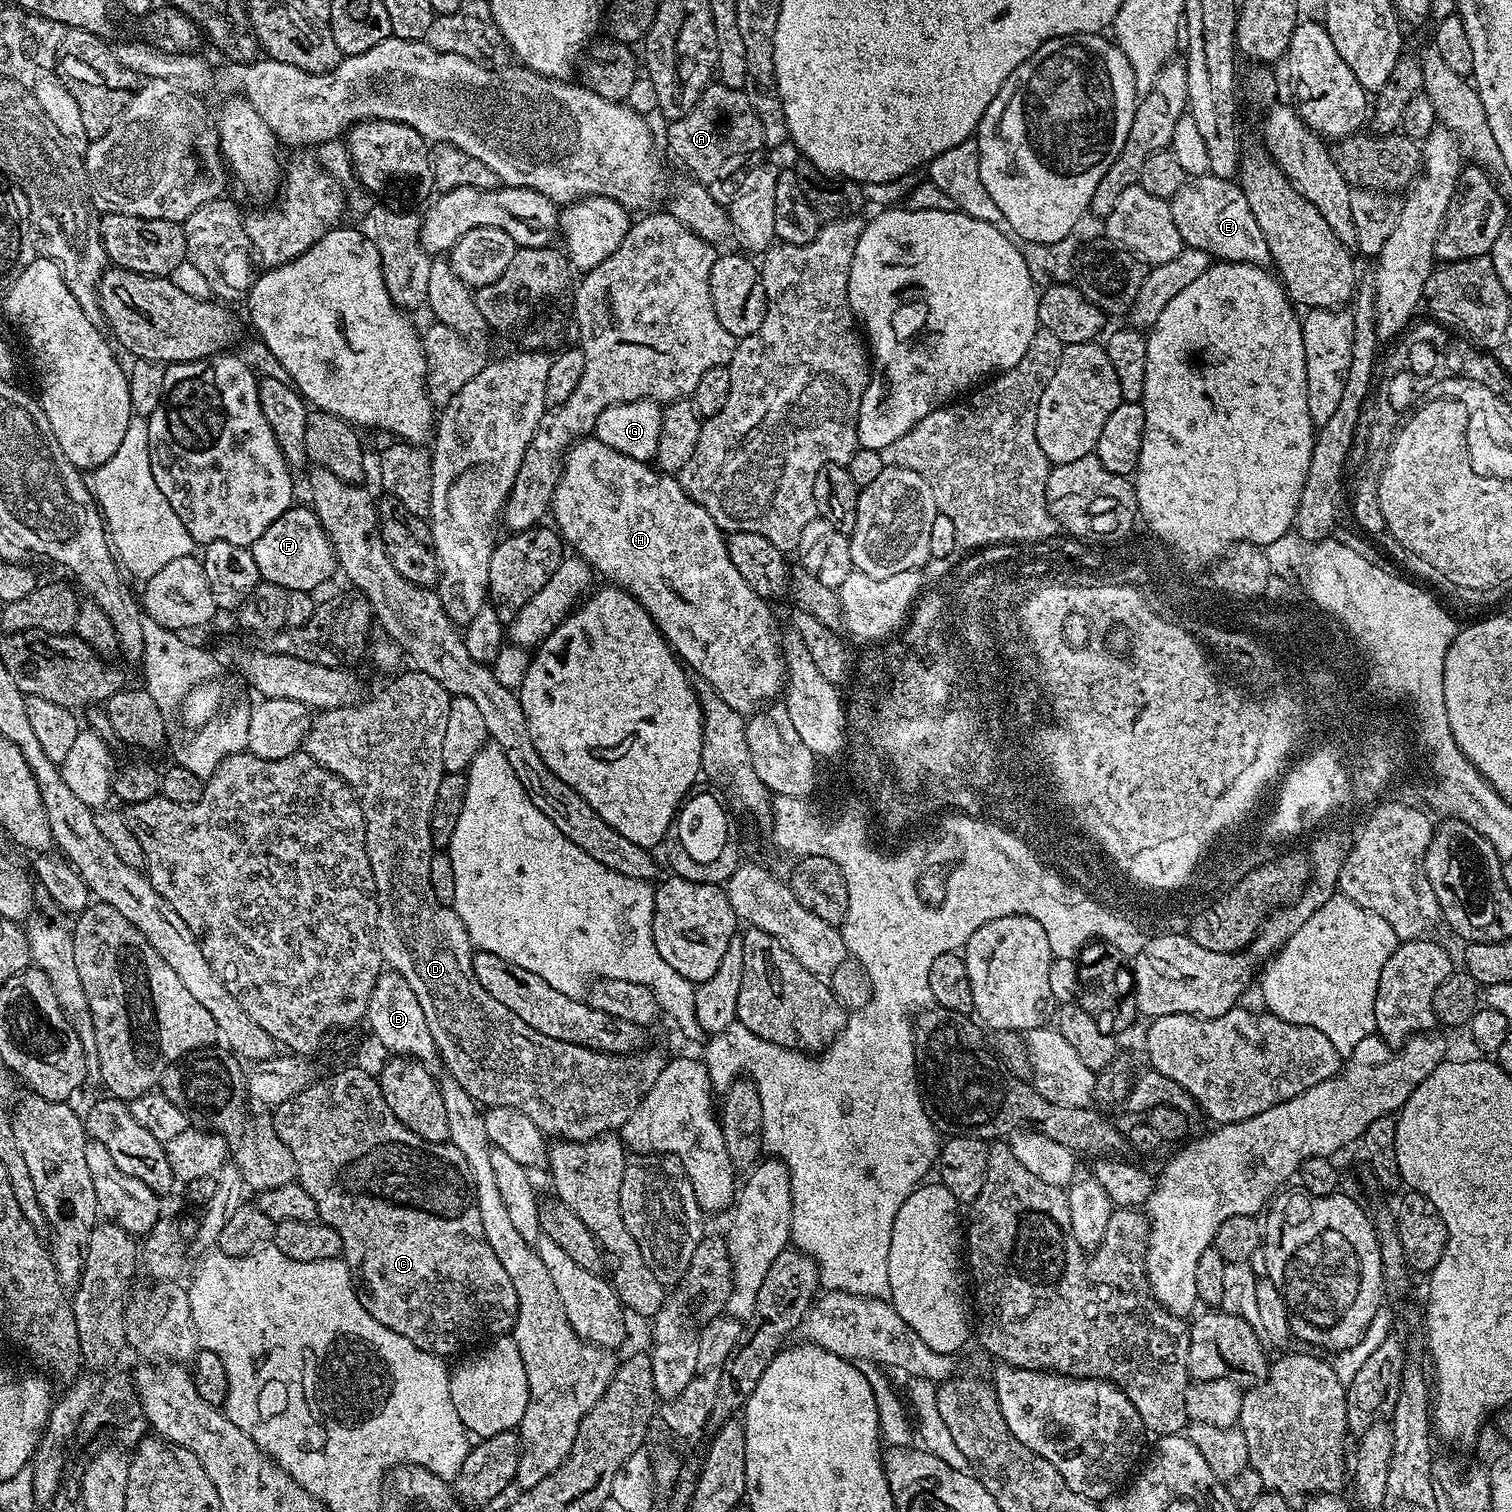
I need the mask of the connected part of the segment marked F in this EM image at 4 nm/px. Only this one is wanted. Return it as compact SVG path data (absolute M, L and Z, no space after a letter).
M293 506L287 508L278 518L266 526L266 534L250 545L254 566L258 566L261 581L274 586L282 586L288 592L315 593L332 575L337 575L336 551L322 530L320 519L311 507Z

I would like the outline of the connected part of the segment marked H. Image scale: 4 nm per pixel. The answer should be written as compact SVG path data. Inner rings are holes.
M585 438L576 441L562 457L560 477L552 495L550 516L551 519L556 519L554 527L560 533L561 540L575 555L579 556L581 560L587 561L599 575L601 572L606 579L613 580L611 583L615 587L624 589L648 611L650 618L660 627L660 633L668 639L668 645L672 651L693 673L697 672L695 675L699 679L706 681L716 691L718 698L722 698L722 702L726 702L726 706L730 706L730 710L741 714L751 714L765 707L769 702L775 701L781 695L786 684L784 653L781 641L779 639L776 641L776 628L772 625L772 612L768 609L771 608L769 601L763 600L761 596L754 594L754 590L750 590L750 586L746 586L742 574L738 574L734 562L730 562L730 554L726 550L725 533L721 532L719 526L714 522L714 518L710 518L710 514L706 514L706 510L702 506L698 506L698 502L694 502L694 498L690 498L686 494L679 479L675 475L665 474L655 467L652 467L653 469L648 467L652 466L649 466L645 461L626 458L626 454L618 454L618 450L610 450L610 446L606 446L606 442L601 440Z

